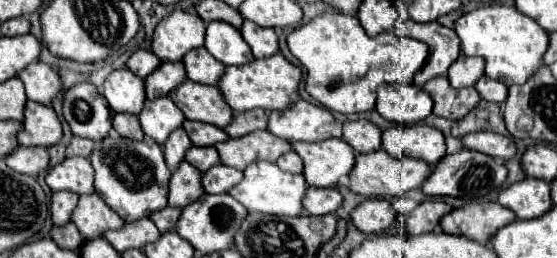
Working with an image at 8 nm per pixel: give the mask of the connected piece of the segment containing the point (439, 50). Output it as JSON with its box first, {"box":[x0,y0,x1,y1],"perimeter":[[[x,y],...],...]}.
{"box":[397,20,461,88],"perimeter":[[[405,20],[397,32],[401,36],[421,40],[429,46],[429,58],[425,66],[415,74],[415,80],[413,80],[413,84],[419,88],[425,82],[429,82],[429,78],[447,76],[449,66],[461,56],[461,40],[451,28],[439,22],[417,24],[413,20]]]}

